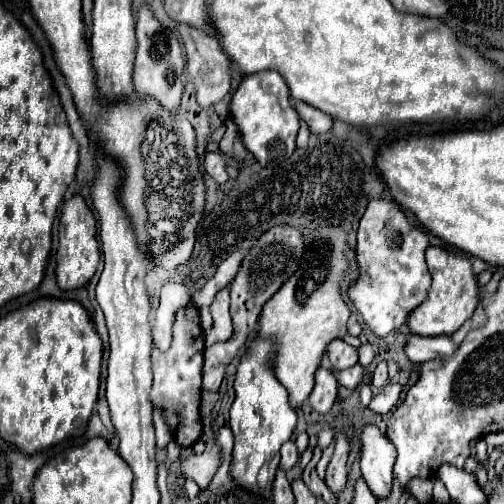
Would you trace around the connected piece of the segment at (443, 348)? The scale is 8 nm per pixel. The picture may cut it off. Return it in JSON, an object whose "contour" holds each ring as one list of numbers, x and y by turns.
{"contour":[[408,335,404,351,412,363,420,365,420,363,426,363,430,359,452,355,456,351,456,345,452,343,452,339,448,335,440,335,440,337]]}

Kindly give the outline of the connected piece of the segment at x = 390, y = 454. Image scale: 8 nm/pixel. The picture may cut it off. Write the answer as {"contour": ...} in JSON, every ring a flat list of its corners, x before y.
{"contour":[[368,425,362,429,362,477,368,483,376,499,388,499,392,491,392,467,396,459,396,449,378,427]]}

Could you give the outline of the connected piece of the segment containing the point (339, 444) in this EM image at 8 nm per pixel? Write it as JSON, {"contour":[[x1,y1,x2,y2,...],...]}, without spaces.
{"contour":[[336,429,336,451,332,455,332,461,326,469,326,485,330,487,330,491,334,495,340,495,346,487,346,477,348,477,348,469,346,469,346,459,348,459,348,445,344,443,344,435,340,435,340,431]]}

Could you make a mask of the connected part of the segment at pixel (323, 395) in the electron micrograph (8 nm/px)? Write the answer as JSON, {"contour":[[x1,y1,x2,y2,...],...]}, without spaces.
{"contour":[[318,367,316,369,316,385,308,397,308,403,318,413,328,413,336,401,338,381,330,369]]}

